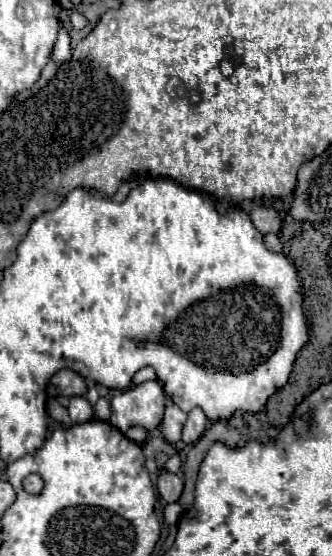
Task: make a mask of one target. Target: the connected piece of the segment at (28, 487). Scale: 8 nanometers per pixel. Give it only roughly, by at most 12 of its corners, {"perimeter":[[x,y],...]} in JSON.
{"perimeter":[[29,475],[23,481],[23,489],[31,495],[43,491],[43,479]]}

